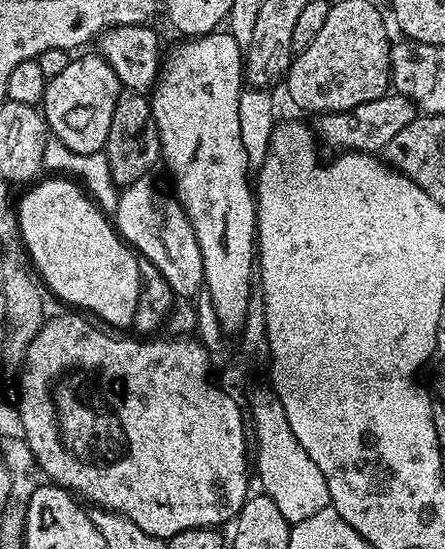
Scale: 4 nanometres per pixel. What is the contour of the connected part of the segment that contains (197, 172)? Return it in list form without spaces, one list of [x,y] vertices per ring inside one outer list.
[[[216,29],[209,34],[186,38],[173,52],[168,52],[167,65],[163,74],[157,79],[151,91],[151,102],[153,104],[153,116],[159,129],[159,141],[161,142],[161,159],[169,166],[173,174],[173,187],[175,198],[187,213],[191,225],[195,229],[195,237],[199,241],[199,249],[203,253],[203,273],[205,274],[204,290],[207,297],[212,300],[215,309],[215,317],[219,321],[222,332],[240,332],[247,317],[248,301],[255,284],[255,252],[257,249],[257,205],[254,192],[251,190],[251,166],[248,161],[247,152],[243,147],[242,134],[239,131],[239,101],[243,90],[243,48],[236,43],[233,35],[225,29]]]

